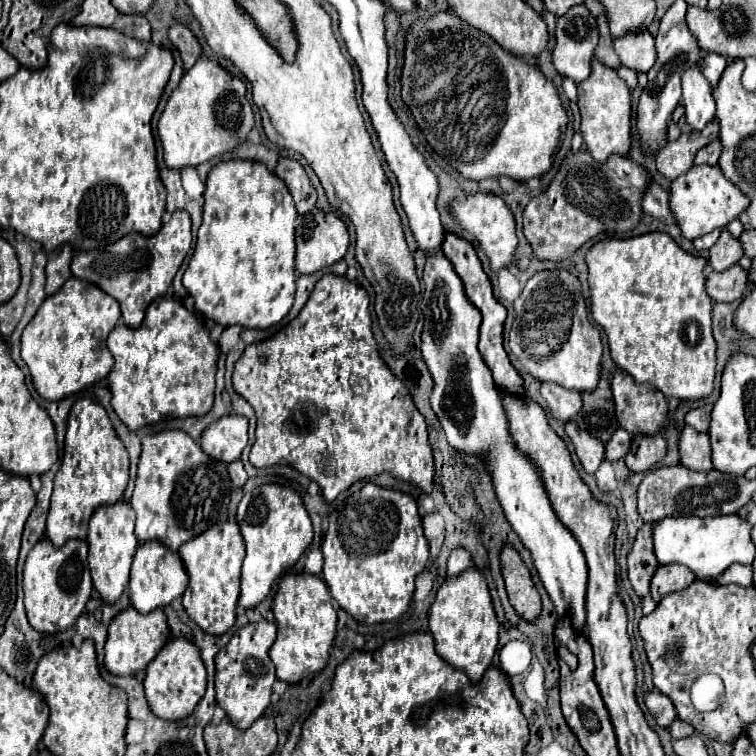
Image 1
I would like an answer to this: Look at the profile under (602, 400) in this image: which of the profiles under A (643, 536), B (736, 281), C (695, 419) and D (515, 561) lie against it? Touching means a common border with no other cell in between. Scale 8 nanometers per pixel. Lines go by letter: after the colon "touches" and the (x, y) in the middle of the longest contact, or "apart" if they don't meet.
A: apart
B: apart
C: apart
D: apart

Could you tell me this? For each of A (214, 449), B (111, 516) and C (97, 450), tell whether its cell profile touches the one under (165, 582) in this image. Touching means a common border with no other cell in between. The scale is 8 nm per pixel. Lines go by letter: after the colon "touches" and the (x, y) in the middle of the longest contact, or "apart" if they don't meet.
A: apart
B: touches (130, 567)
C: apart

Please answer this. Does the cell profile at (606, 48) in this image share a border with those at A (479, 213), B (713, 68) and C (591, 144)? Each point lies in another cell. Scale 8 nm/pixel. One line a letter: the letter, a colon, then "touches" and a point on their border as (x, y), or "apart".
A: apart
B: apart
C: touches (605, 63)

